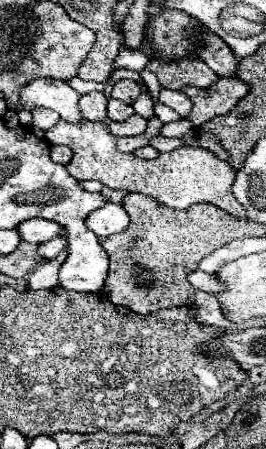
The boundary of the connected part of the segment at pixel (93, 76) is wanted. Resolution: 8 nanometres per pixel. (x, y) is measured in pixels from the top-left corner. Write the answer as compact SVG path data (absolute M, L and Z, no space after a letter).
M91 28L97 36L91 52L81 62L77 76L93 82L107 82L111 72L115 70L113 62L119 54L119 46L123 42L123 32L119 28Z

